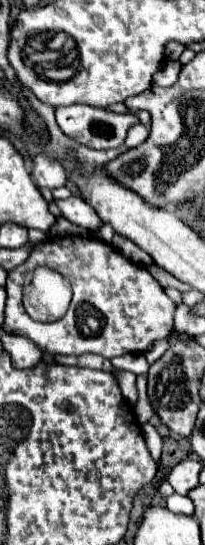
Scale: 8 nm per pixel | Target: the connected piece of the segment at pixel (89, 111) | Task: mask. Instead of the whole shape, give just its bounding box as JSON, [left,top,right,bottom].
[56,105,138,149]

